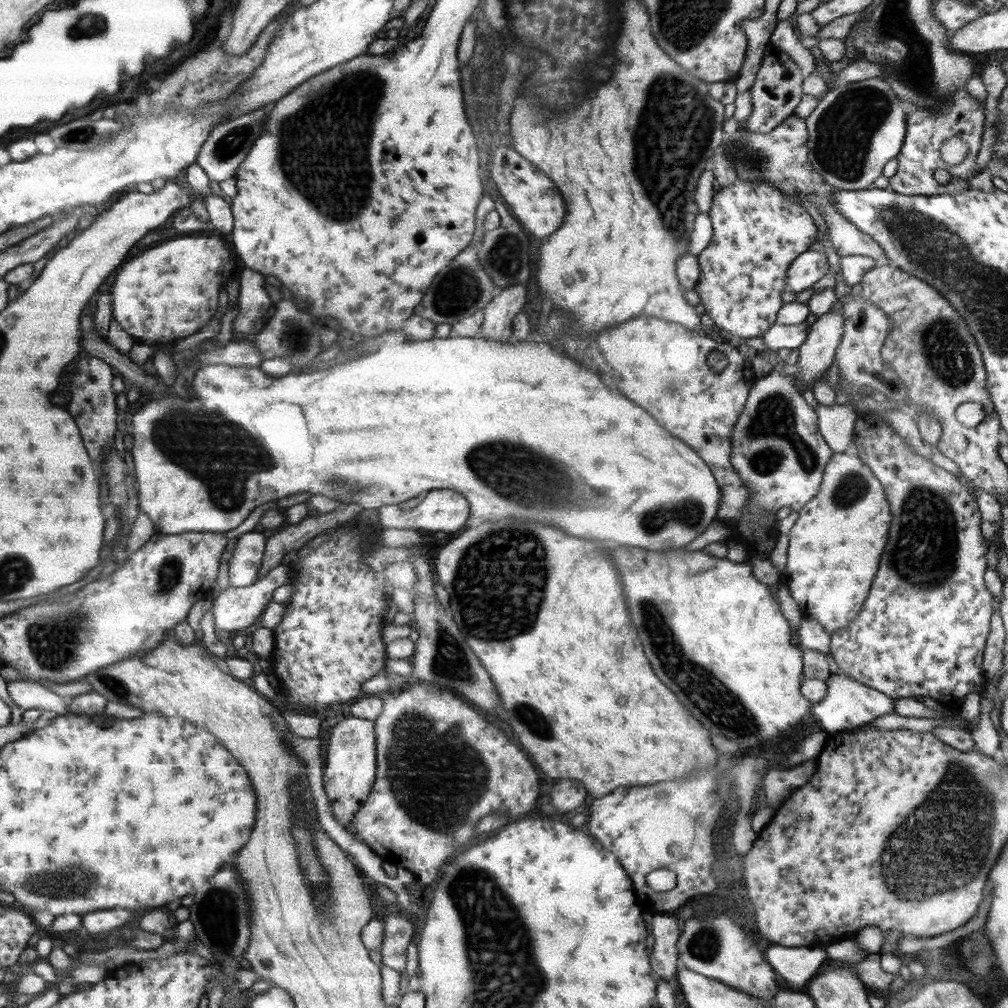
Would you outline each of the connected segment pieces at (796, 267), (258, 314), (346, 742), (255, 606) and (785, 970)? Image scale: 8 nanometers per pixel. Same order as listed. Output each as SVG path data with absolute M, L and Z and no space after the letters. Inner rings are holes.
M807 250L798 254L788 267L786 290L802 292L816 284L823 276L831 272L827 256L818 251Z
M245 268L240 274L239 312L232 325L236 340L241 340L243 334L252 338L265 327L267 311L274 305L264 288L265 277L250 268Z
M349 715L338 721L331 730L326 765L324 765L323 787L332 807L334 818L349 830L349 822L364 806L372 790L377 771L375 722Z
M283 565L276 566L268 575L258 579L252 586L232 587L222 590L218 596L213 597L212 618L214 618L215 627L220 630L231 632L238 630L242 633L253 629L256 619L260 619L262 610L273 600L274 591L282 585L292 584L292 569Z
M772 946L766 950L766 959L786 988L802 988L825 969L829 963L824 946L784 948Z

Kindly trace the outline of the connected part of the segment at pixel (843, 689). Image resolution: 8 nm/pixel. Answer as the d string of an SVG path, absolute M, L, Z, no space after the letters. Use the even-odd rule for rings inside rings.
M843 673L831 674L825 683L827 686L826 696L811 706L811 714L814 716L814 720L820 720L822 728L826 732L839 733L853 730L855 727L872 722L879 716L894 712L895 699L867 685L860 684Z

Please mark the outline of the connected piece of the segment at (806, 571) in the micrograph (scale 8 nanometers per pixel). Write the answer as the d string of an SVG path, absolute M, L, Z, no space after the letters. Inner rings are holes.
M853 451L833 453L825 466L819 491L799 510L798 519L789 532L788 563L781 573L782 584L789 587L802 615L818 621L829 634L854 620L869 595L874 574L878 571L878 560L886 546L891 520L882 483L866 463Z

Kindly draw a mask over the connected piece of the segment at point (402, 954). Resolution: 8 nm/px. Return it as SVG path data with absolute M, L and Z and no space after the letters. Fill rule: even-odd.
M386 914L380 917L384 923L383 943L380 953L382 963L388 968L403 972L407 967L407 948L414 938L414 927L406 917Z

